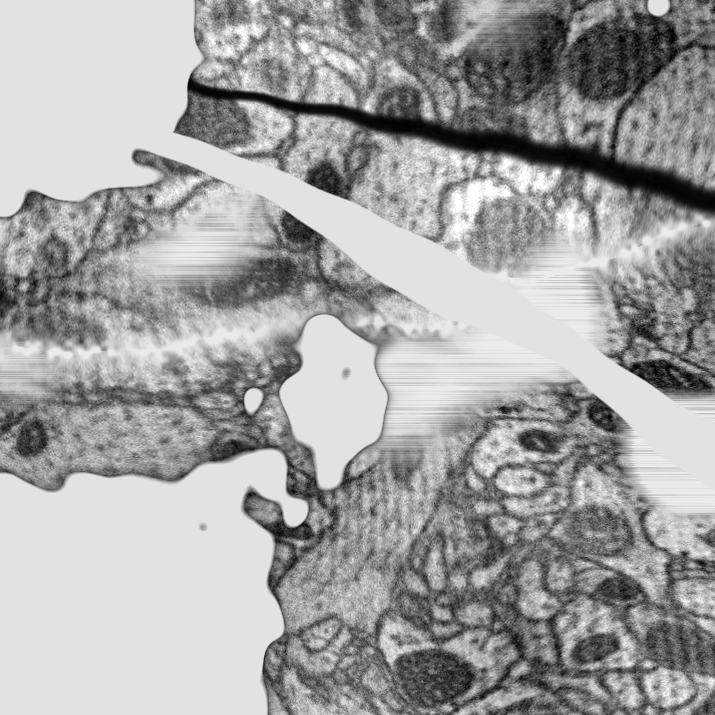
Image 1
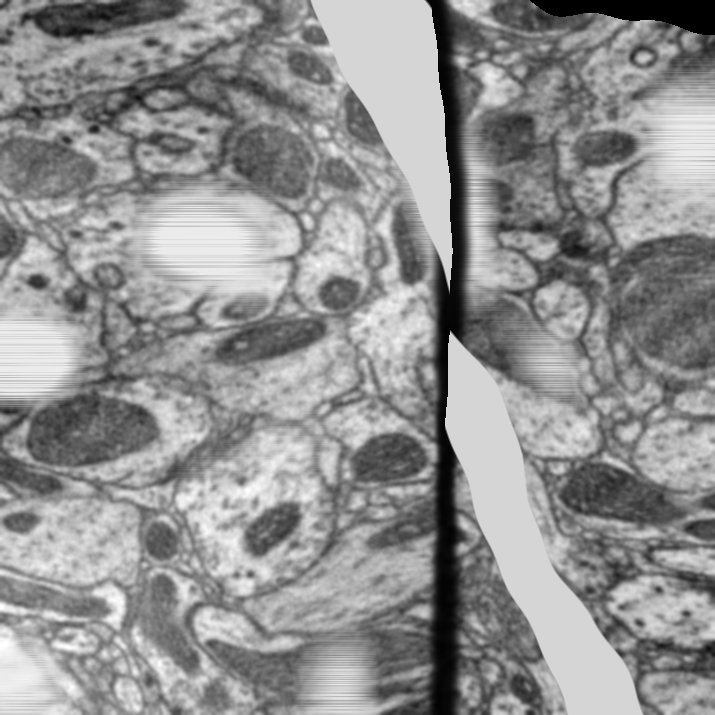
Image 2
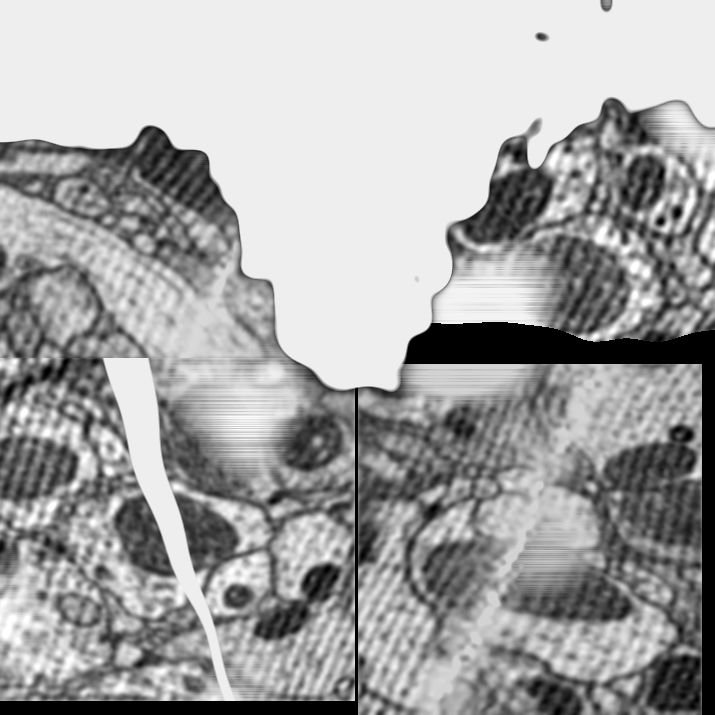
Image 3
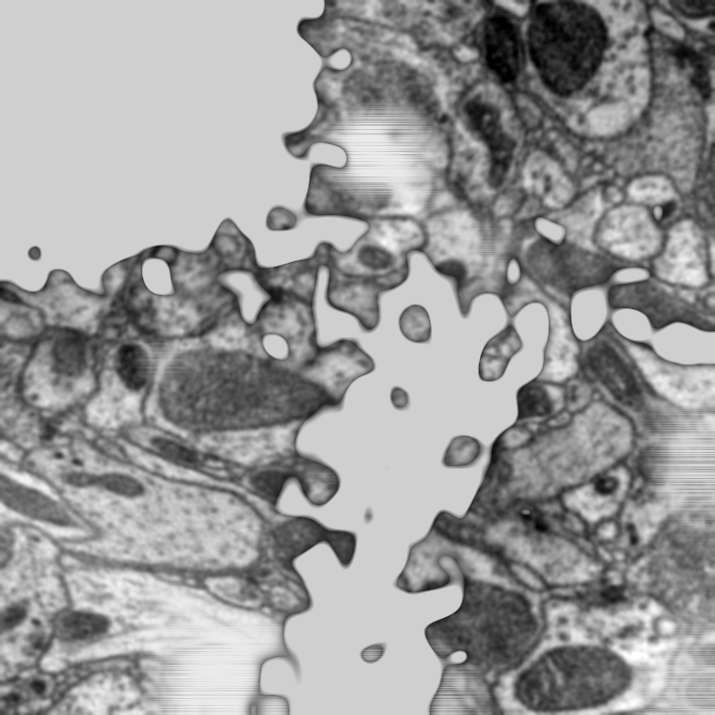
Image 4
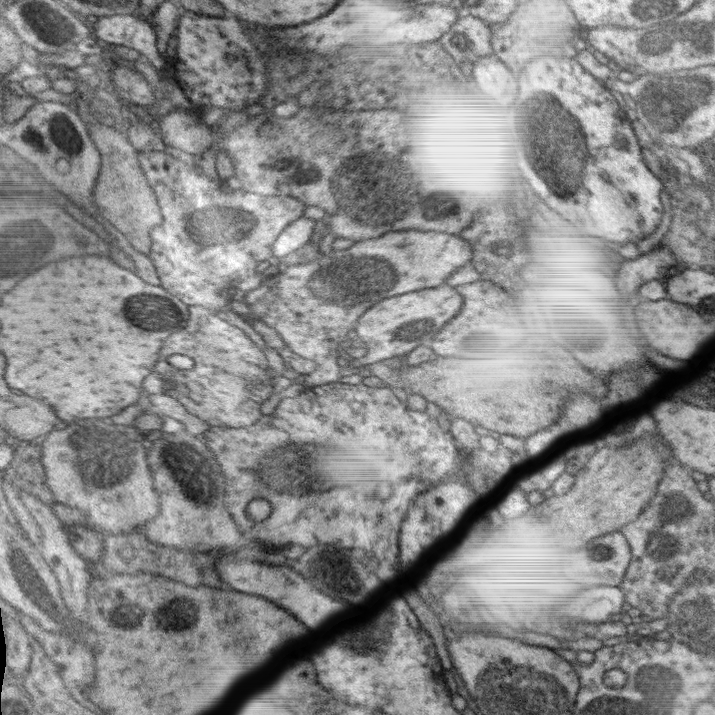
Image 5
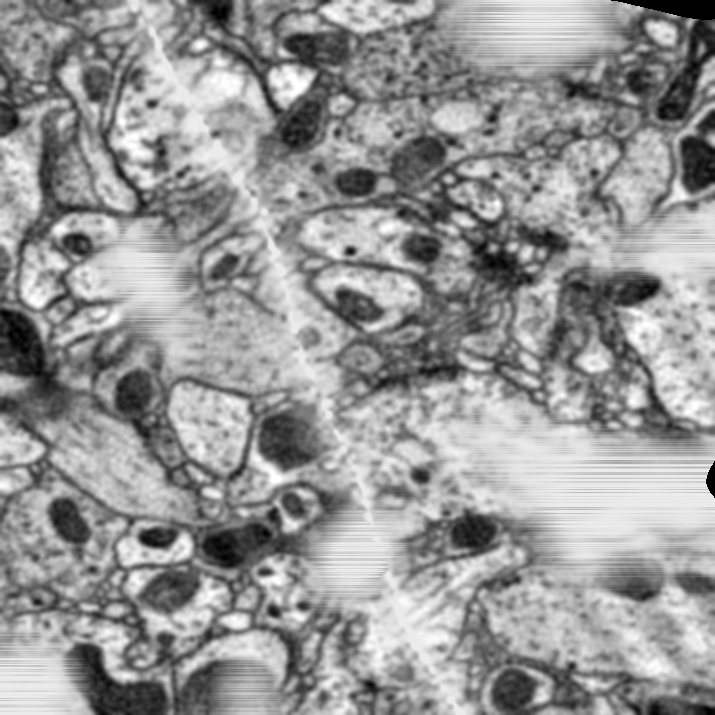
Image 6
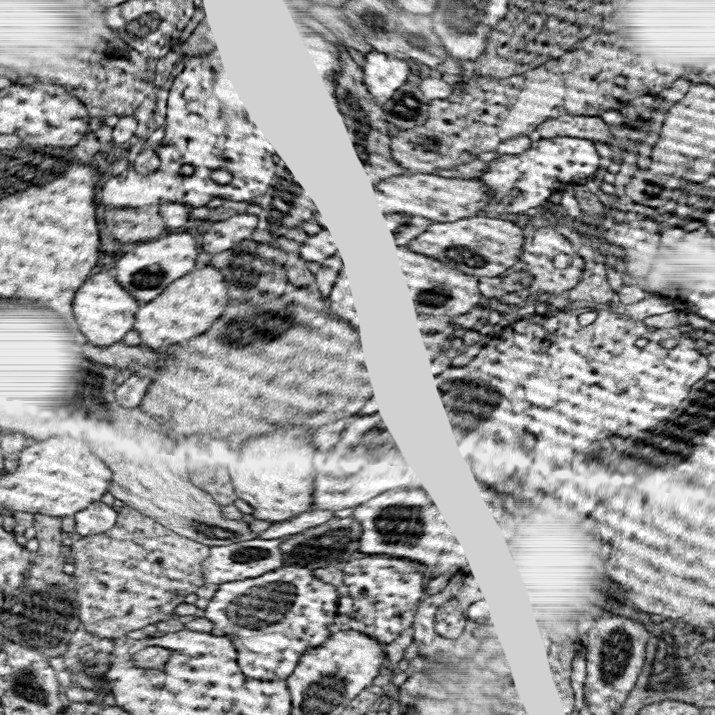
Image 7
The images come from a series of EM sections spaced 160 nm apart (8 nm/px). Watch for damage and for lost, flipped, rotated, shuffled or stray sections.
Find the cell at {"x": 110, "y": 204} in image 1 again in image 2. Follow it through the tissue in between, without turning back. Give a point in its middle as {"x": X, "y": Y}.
{"x": 119, "y": 329}

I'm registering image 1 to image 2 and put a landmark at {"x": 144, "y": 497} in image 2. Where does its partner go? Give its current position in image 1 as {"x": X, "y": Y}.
{"x": 189, "y": 414}

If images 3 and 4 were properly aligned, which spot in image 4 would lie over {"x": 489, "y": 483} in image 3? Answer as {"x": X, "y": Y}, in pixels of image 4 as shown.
{"x": 611, "y": 190}

